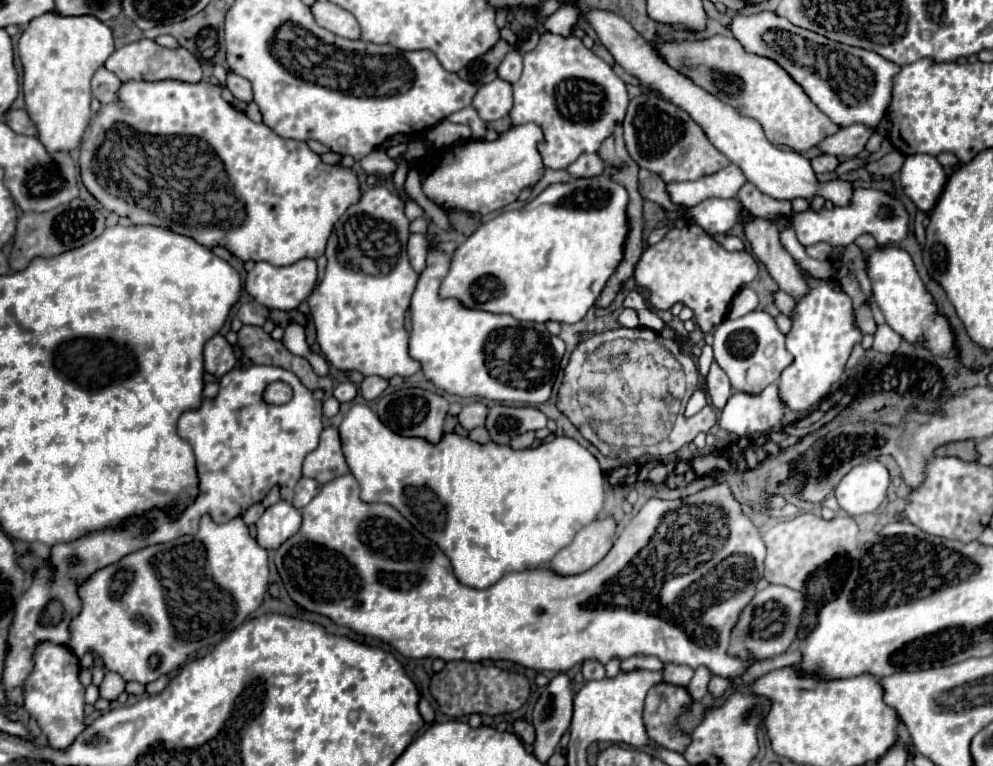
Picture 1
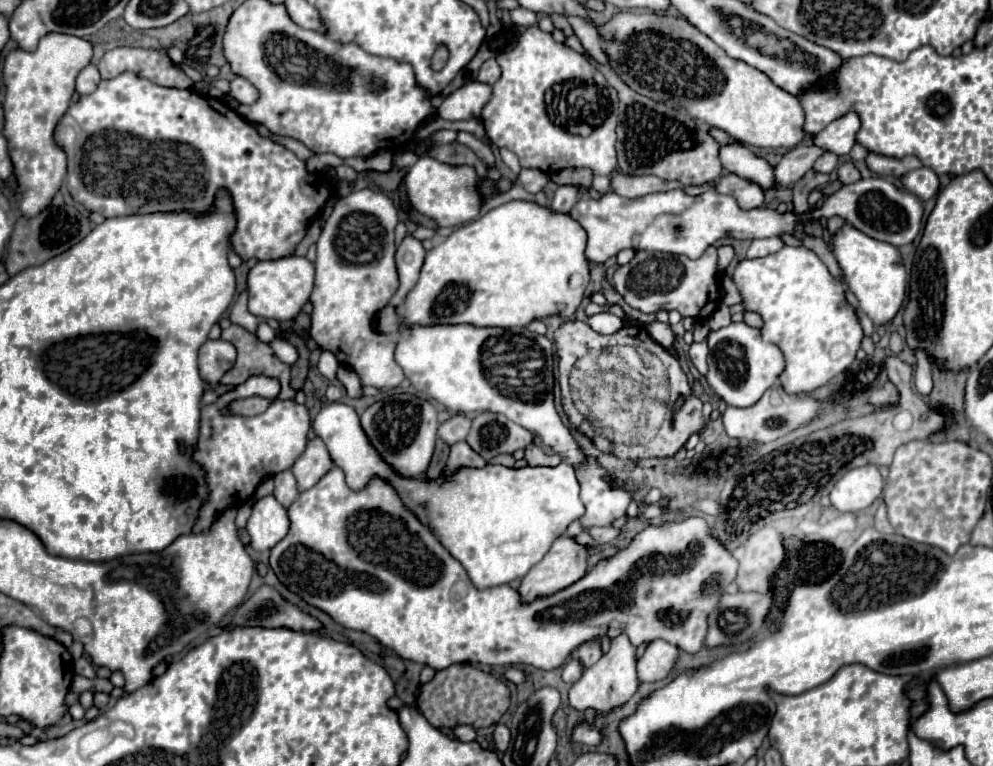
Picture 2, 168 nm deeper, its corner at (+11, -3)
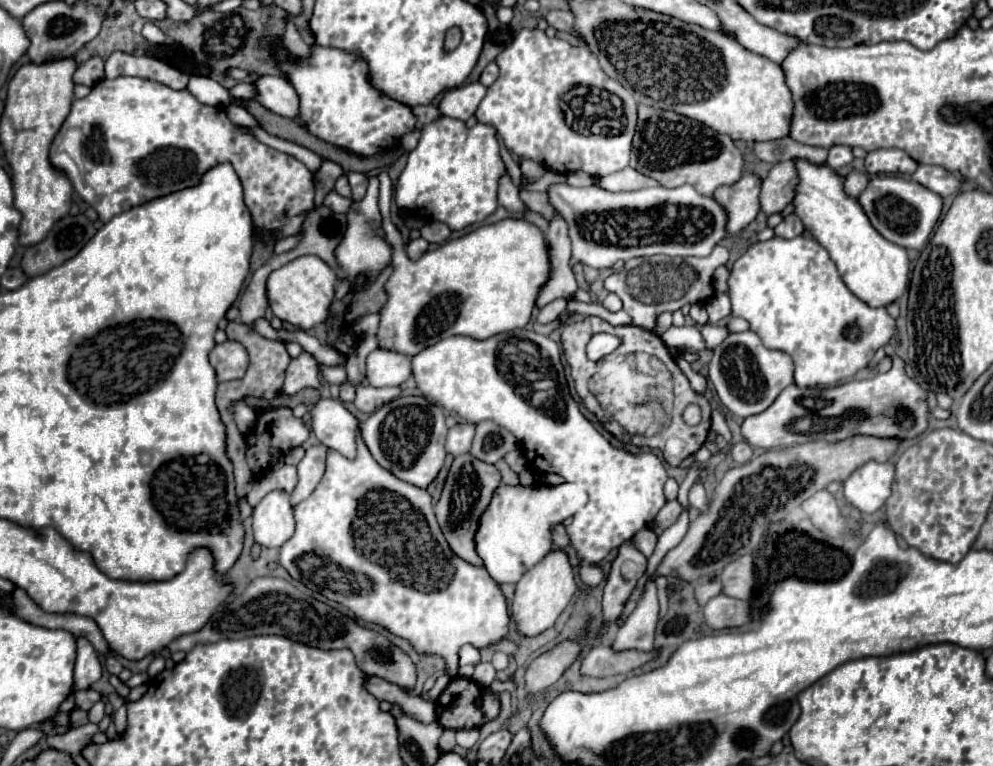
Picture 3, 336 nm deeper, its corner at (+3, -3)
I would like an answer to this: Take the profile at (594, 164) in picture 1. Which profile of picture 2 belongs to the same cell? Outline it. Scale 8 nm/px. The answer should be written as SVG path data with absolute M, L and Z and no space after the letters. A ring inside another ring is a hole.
M560 186L552 198L550 208L558 214L566 214L570 212L570 208L576 204L576 198L580 198L580 190L576 186Z

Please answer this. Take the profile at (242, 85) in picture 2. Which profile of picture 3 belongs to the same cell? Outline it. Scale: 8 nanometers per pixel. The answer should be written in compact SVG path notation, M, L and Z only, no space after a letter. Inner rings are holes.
M260 76L254 82L254 90L256 90L254 100L260 102L264 108L286 118L296 118L298 96L288 80L280 76Z

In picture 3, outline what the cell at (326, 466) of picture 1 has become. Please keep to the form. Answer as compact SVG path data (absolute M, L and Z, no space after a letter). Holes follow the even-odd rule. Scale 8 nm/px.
M322 444L306 450L306 456L298 464L298 484L290 496L292 506L306 500L314 492L326 470L326 456L328 456L328 448Z

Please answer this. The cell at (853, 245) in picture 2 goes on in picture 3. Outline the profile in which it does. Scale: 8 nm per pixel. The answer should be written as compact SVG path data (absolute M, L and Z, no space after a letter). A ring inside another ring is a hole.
M796 158L796 168L800 174L794 198L796 214L812 232L814 240L828 250L850 292L872 308L886 308L896 302L910 284L910 260L906 248L888 242L872 228L858 200L844 194L844 178L832 168L814 166L802 158Z

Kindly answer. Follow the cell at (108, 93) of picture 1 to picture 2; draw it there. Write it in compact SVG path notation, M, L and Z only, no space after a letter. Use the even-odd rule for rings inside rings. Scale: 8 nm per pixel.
M88 64L88 66L78 74L78 78L76 78L76 92L78 92L80 96L90 94L92 90L96 90L98 82L100 82L98 68L96 68L94 64Z

